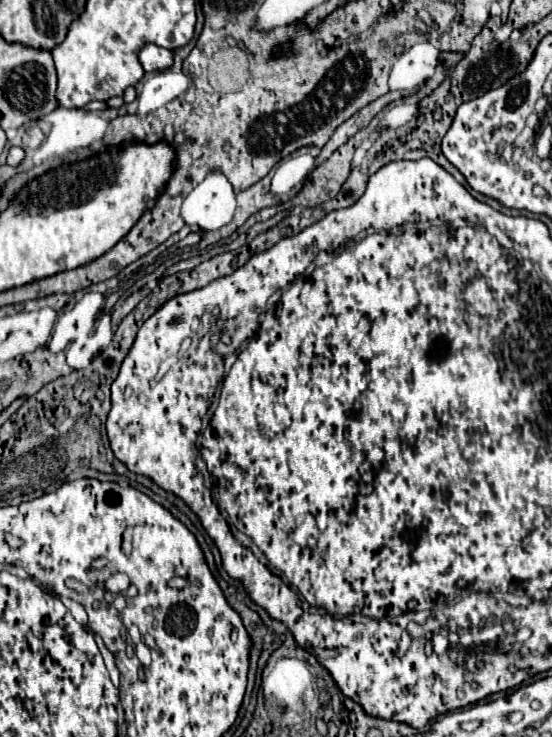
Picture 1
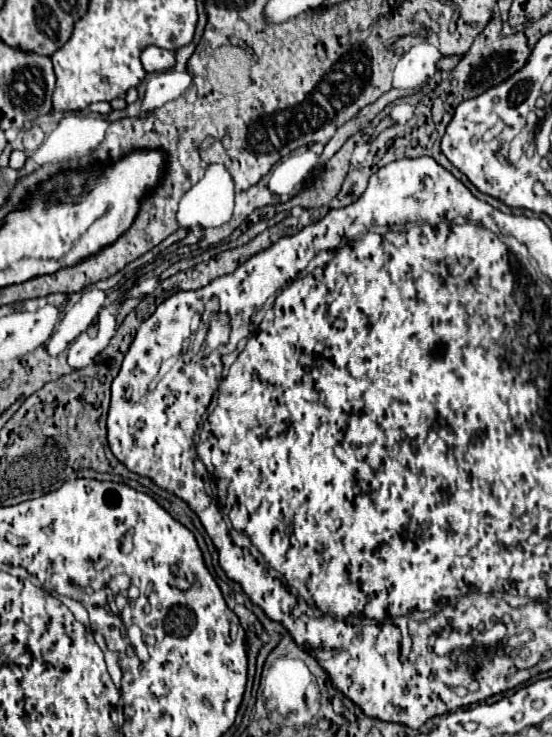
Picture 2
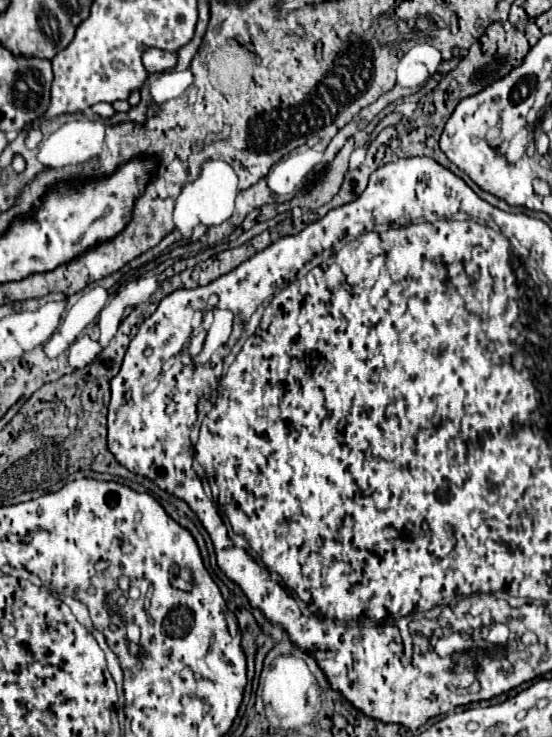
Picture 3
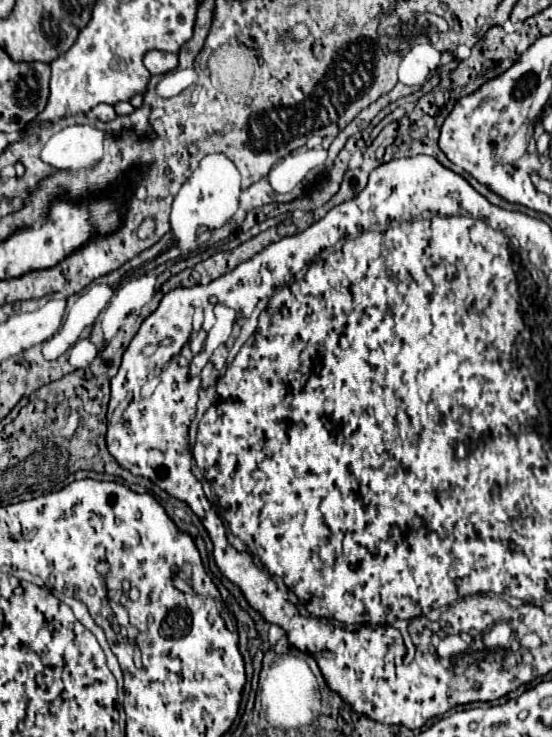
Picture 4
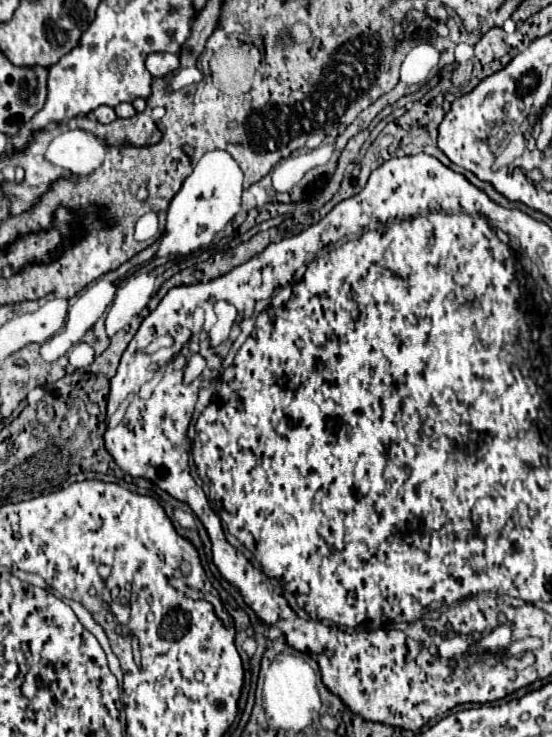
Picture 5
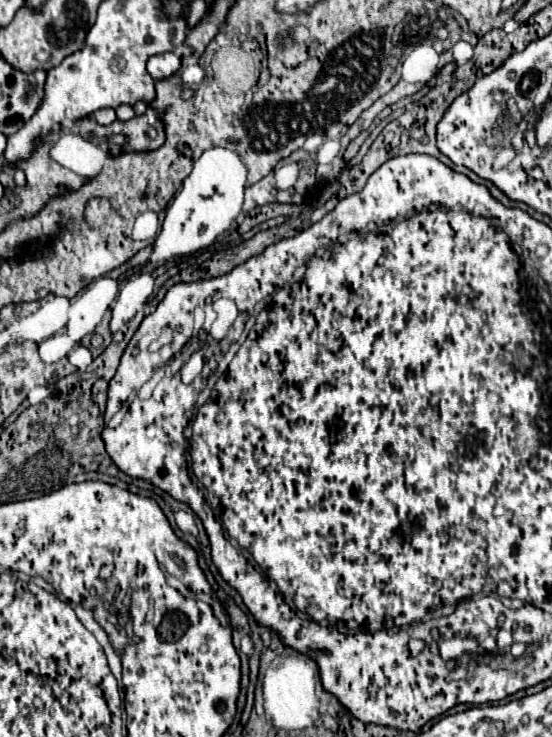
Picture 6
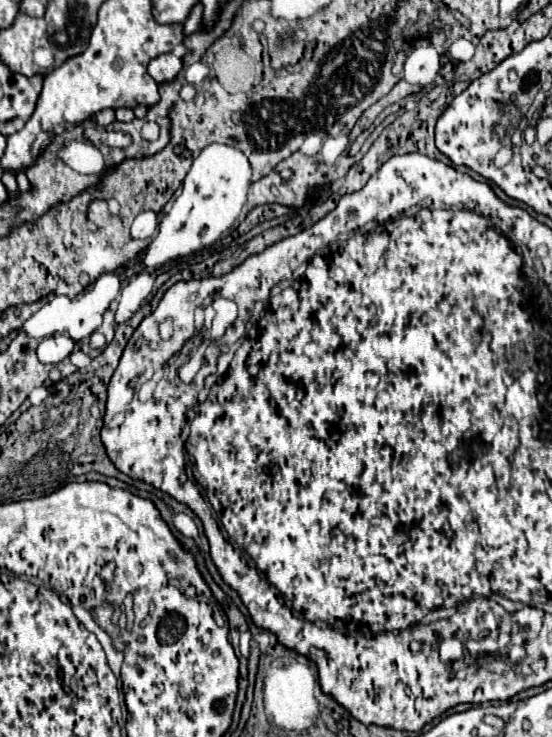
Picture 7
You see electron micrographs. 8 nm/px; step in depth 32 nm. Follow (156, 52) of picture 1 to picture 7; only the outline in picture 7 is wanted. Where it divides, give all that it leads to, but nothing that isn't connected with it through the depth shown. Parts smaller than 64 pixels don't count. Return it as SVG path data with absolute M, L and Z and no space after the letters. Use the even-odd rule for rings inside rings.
M172 52L160 54L160 56L152 58L150 64L148 64L148 74L150 74L156 82L168 82L168 80L172 80L180 70L182 70L182 60L180 60L178 56L174 56Z

